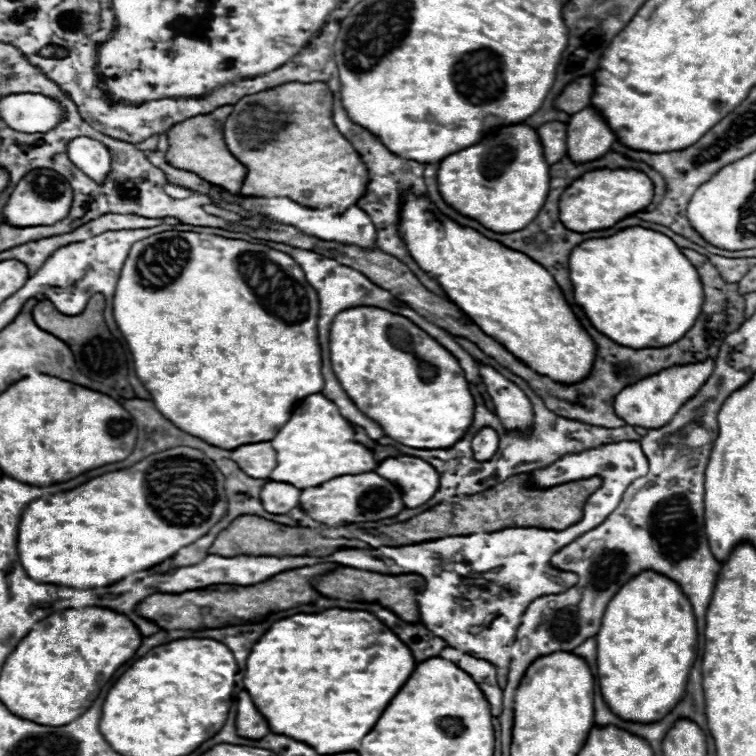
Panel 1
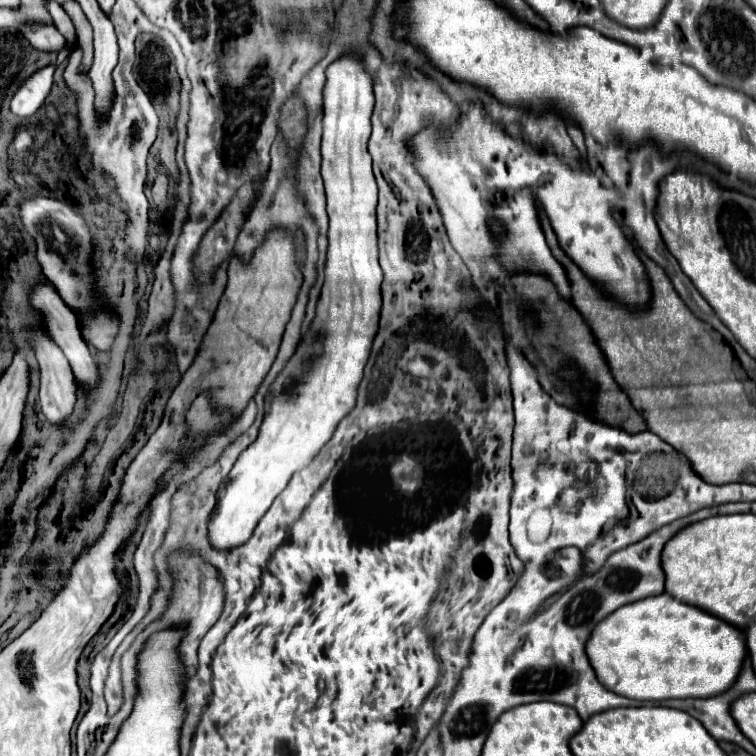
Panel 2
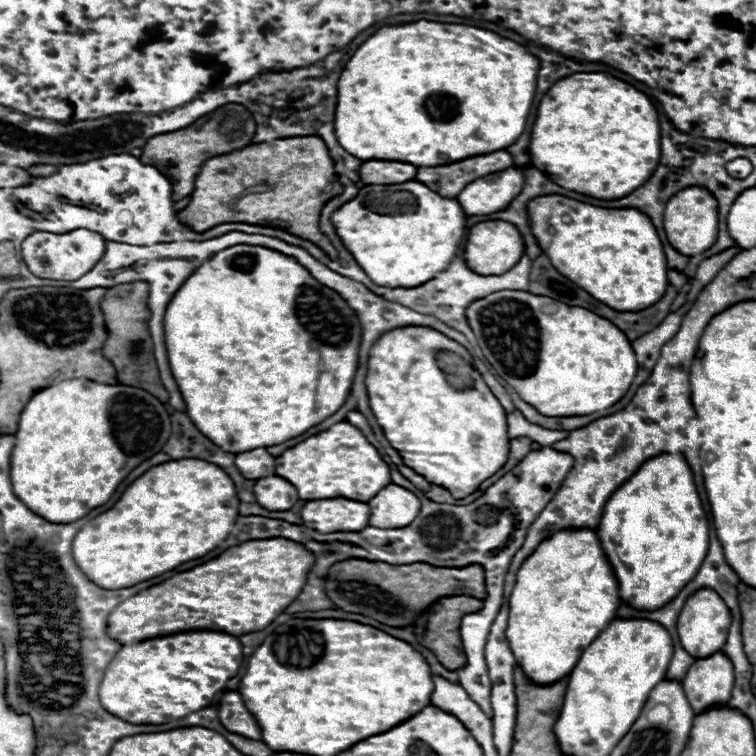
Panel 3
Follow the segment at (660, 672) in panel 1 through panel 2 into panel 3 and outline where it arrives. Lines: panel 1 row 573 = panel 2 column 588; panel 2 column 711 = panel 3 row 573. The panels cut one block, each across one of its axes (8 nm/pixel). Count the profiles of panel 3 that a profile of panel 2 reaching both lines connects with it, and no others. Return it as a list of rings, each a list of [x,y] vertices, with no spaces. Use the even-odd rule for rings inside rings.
[[[684,456],[648,460],[602,512],[598,540],[614,566],[620,600],[636,610],[654,612],[678,596],[696,576],[708,552],[708,518]]]

